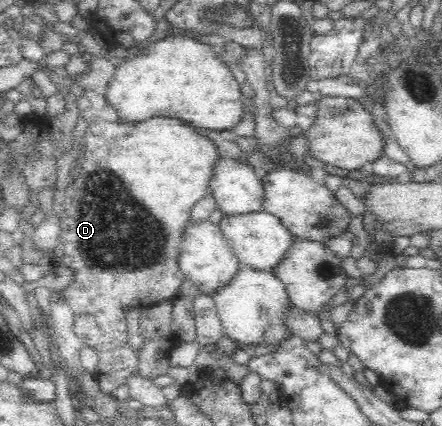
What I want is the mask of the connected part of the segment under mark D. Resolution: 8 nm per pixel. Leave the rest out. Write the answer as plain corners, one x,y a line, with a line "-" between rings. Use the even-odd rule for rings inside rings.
152,117
152,120
144,120
144,124
127,124
120,121
106,121
99,119
98,122
89,124
88,129
83,135
83,151
85,160
83,161
80,176
77,176
74,183
65,190
65,200
60,216
62,255
48,257
50,266
65,266
72,271
71,281
61,290
60,294
64,297
66,304
72,309
74,314
74,324
72,330
84,345
92,347
99,356
99,364
95,370
95,377
98,380
100,389
106,394
110,394
118,386
125,385
130,376
140,374
140,365
137,353
132,350
128,343
126,324
128,324
128,310
138,310
138,308
148,308
162,301
176,297
180,284
184,282
184,273
178,266
178,256
183,248
184,238
187,232
188,222
190,221
191,211
194,206
205,198
210,192
210,184
215,176
216,164
219,162
220,155
218,146
208,137
201,136
195,128
184,121
172,117
-
146,214
156,218
156,222
146,222

